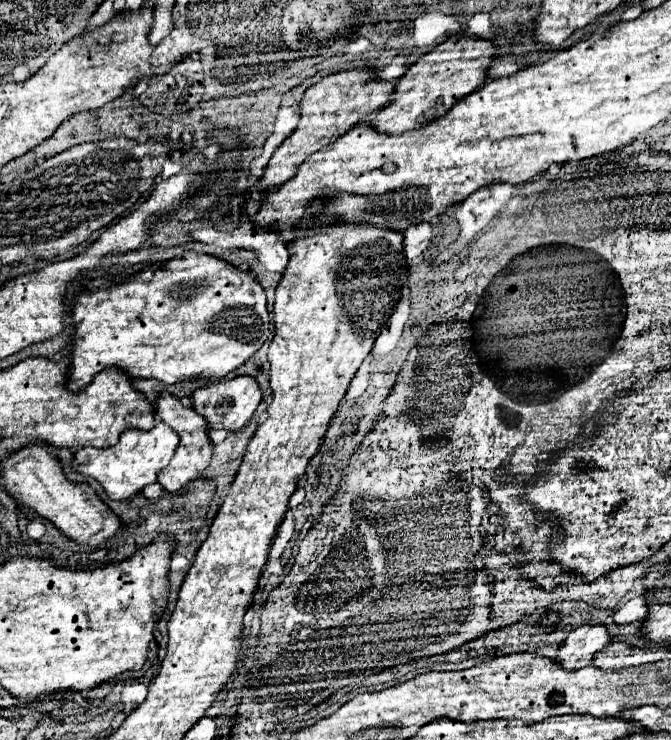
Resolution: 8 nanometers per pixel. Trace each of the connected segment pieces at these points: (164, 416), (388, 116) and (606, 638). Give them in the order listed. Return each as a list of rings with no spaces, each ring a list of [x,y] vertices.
[[[161,392],[155,400],[155,412],[157,416],[169,424],[177,434],[179,434],[179,446],[175,450],[175,456],[171,458],[171,462],[159,472],[159,484],[167,490],[167,492],[177,492],[179,488],[183,488],[187,482],[199,478],[203,474],[203,470],[209,466],[209,460],[213,456],[213,444],[209,442],[209,424],[205,420],[201,420],[201,416],[193,410],[183,406],[175,396],[171,396],[169,392]]]
[[[463,32],[455,34],[451,40],[445,40],[435,50],[421,56],[421,64],[409,66],[407,74],[397,82],[393,104],[379,110],[371,124],[383,134],[403,134],[427,124],[427,120],[445,116],[455,102],[477,92],[485,84],[493,56],[493,40],[467,36]]]
[[[581,626],[569,632],[567,640],[561,644],[555,662],[565,670],[579,670],[583,666],[589,666],[593,654],[611,642],[613,640],[605,626]]]

